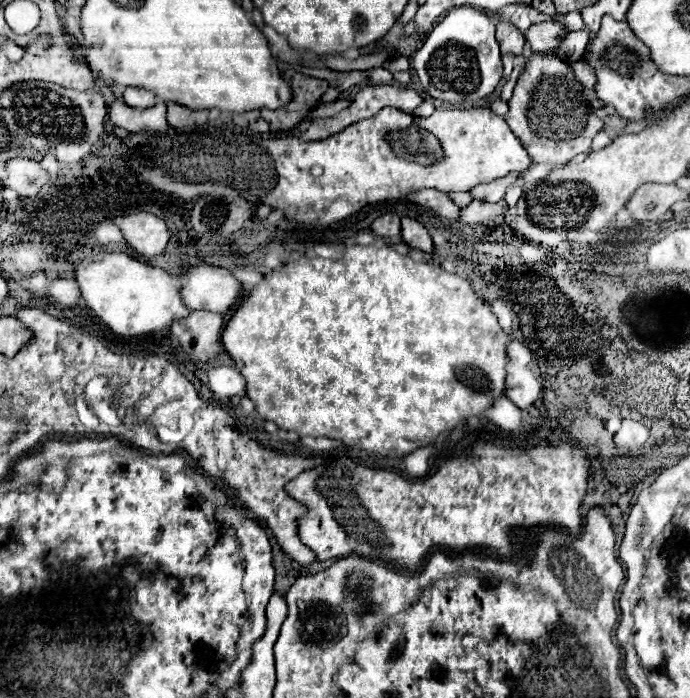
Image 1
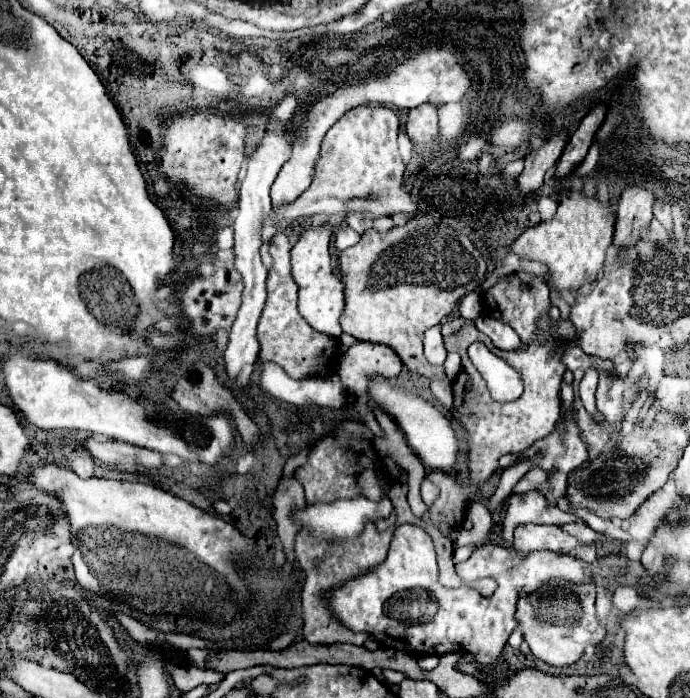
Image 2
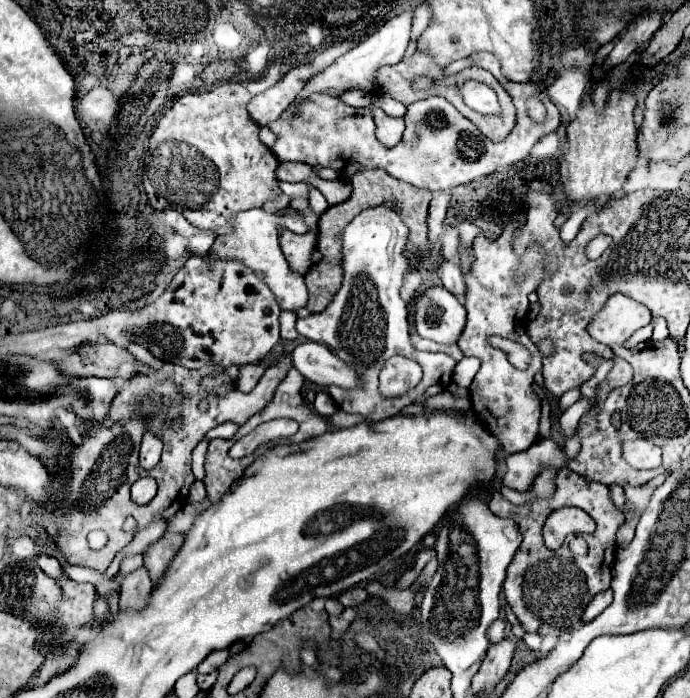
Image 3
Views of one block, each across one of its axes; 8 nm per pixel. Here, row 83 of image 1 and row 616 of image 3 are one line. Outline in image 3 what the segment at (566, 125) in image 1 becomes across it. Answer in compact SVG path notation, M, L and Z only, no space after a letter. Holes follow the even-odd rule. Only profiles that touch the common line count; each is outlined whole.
M562 468L556 476L556 492L552 498L514 506L506 498L502 498L500 492L494 492L488 506L492 514L512 518L518 528L522 526L524 540L512 564L508 566L508 576L504 582L506 602L520 620L522 628L526 632L540 632L542 636L546 636L578 624L584 606L594 598L594 594L610 588L612 566L606 564L606 550L616 548L616 532L624 524L624 514L614 506L610 488L600 482L590 482L568 468ZM564 506L584 508L596 520L596 532L588 538L570 536L566 544L562 544L562 548L552 552L542 542L542 526L550 512Z

